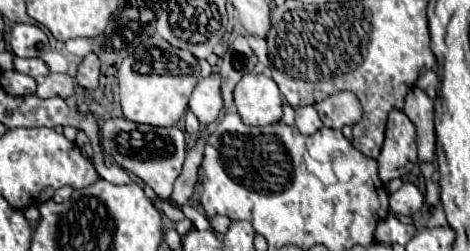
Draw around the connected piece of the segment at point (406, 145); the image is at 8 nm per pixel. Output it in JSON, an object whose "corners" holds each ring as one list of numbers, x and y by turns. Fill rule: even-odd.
{"corners":[[392,110,386,124,386,138,378,156,378,176,384,184,400,178,416,164,416,132,404,112]]}

